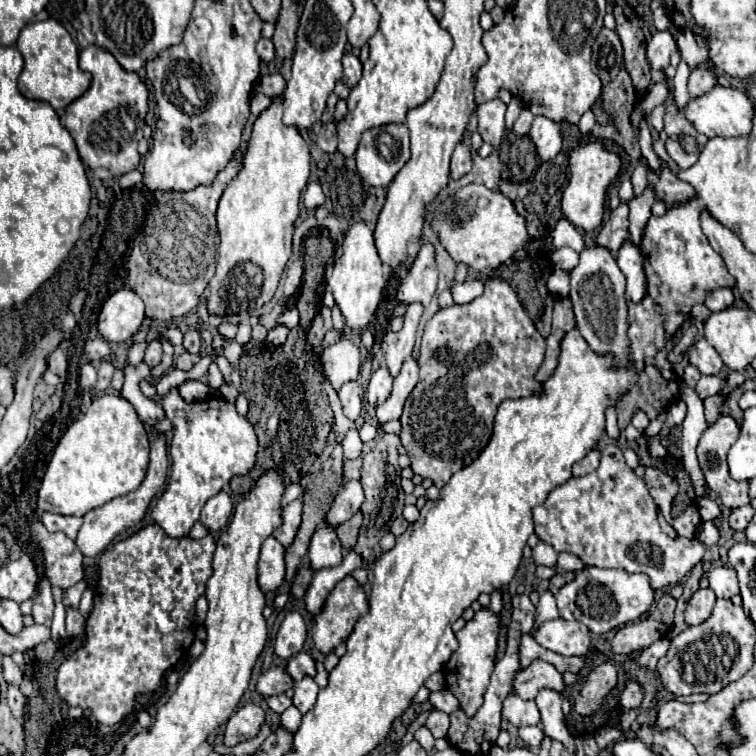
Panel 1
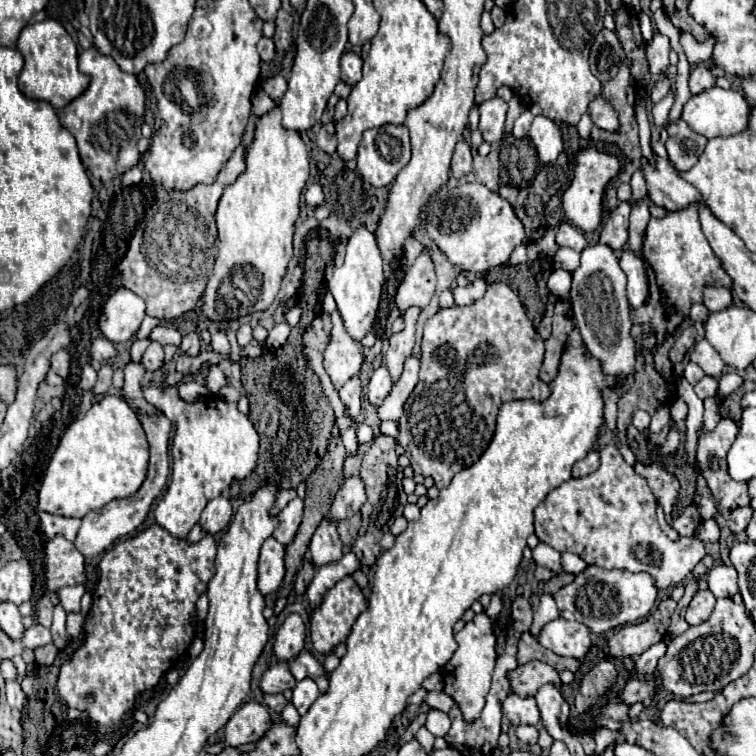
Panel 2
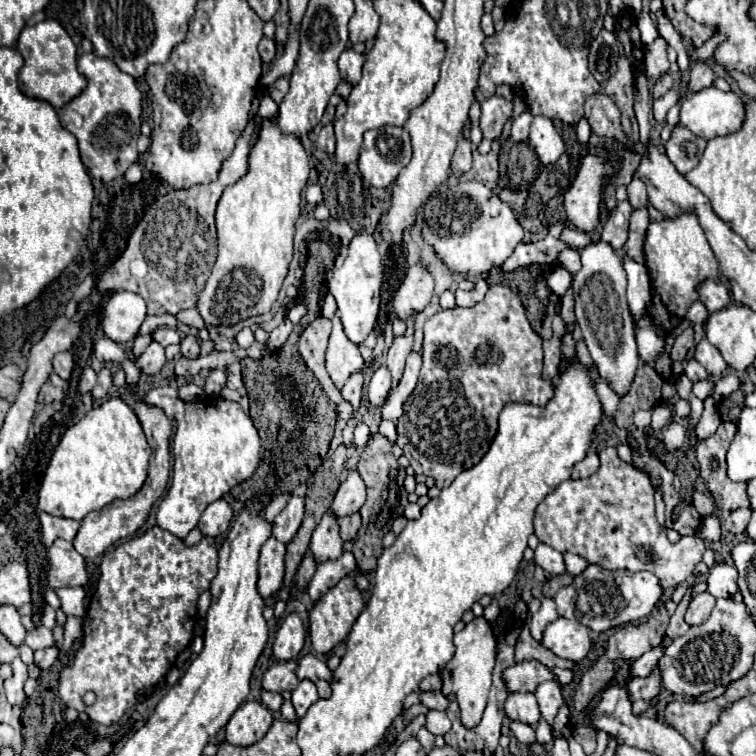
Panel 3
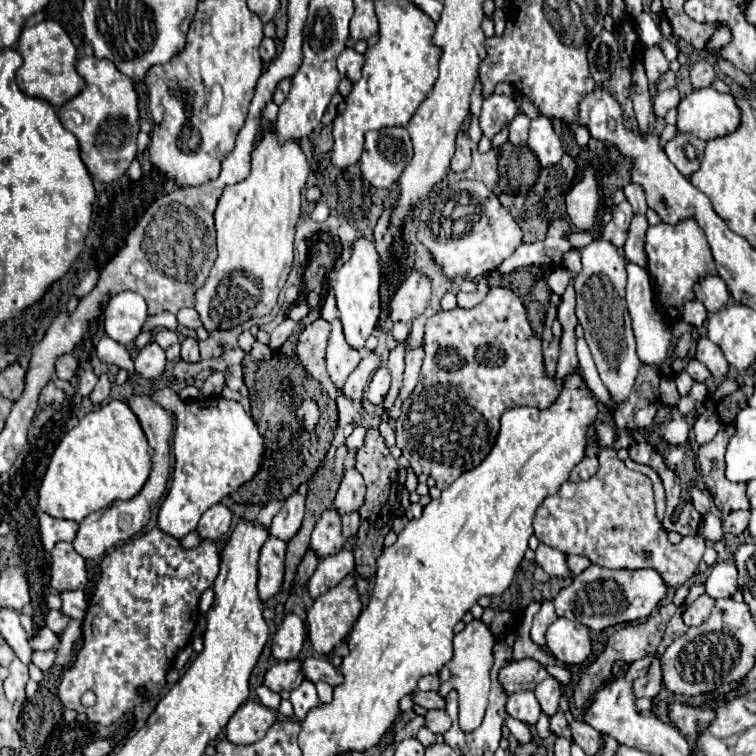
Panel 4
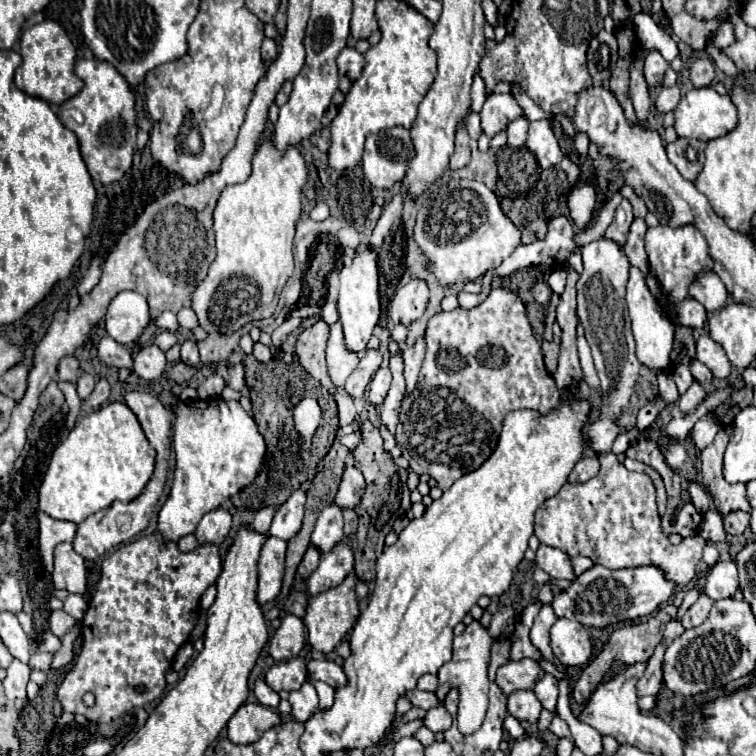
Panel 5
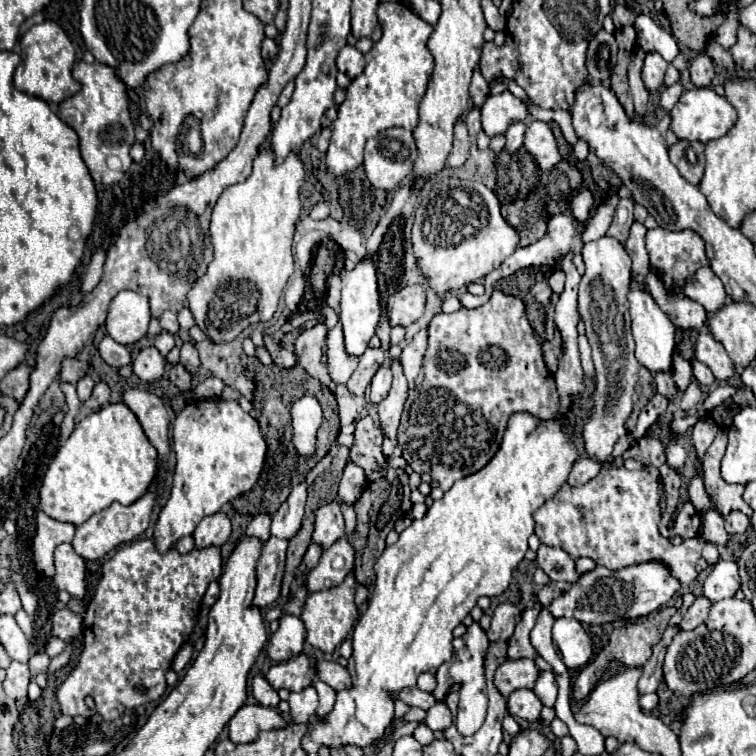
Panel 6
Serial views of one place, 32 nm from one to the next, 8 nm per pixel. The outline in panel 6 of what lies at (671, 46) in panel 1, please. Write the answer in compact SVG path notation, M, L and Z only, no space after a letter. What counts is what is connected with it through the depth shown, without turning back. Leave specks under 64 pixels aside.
M648 52L646 54L644 68L642 68L642 78L644 78L644 84L650 92L654 92L662 86L666 66L668 66L668 62L658 52Z

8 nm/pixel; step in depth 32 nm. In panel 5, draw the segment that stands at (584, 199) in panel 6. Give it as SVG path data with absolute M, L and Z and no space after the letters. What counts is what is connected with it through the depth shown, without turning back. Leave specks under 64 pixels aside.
M592 180L576 184L567 196L569 216L578 230L588 228L596 208L596 188Z

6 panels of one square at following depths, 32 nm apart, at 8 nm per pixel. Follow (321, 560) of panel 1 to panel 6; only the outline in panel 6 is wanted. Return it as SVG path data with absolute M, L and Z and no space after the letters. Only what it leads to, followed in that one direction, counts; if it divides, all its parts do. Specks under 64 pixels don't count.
M330 502L322 506L316 514L316 528L314 528L312 540L326 550L342 536L344 536L344 518L342 518L340 504Z

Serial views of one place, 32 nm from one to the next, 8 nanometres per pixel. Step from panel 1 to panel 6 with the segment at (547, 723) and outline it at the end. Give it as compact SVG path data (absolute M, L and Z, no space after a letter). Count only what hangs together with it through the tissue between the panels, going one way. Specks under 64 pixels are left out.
M542 672L540 678L536 680L536 686L534 686L534 692L536 696L540 698L540 702L548 708L554 708L554 702L556 702L556 692L558 692L558 684L556 684L556 678L552 672Z

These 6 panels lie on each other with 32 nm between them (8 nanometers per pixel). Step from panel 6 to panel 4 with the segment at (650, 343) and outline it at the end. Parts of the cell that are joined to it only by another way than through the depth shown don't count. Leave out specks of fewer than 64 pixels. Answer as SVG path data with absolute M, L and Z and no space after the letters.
M626 262L626 272L628 272L628 286L626 286L626 302L628 310L632 316L632 326L634 326L634 336L638 344L638 358L644 364L656 366L666 360L668 348L670 348L670 326L662 320L662 316L656 310L654 302L654 290L650 286L650 276L646 268L640 268L638 264Z

